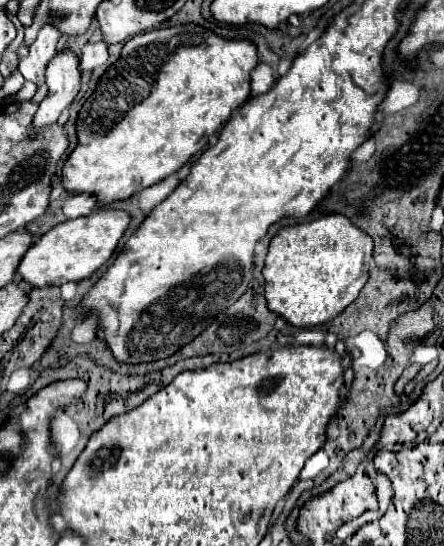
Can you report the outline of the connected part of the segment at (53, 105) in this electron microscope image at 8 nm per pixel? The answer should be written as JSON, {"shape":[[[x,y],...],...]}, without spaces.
{"shape":[[[60,50],[46,68],[48,94],[34,114],[34,132],[56,124],[62,110],[76,98],[80,90],[80,60],[72,50]]]}

